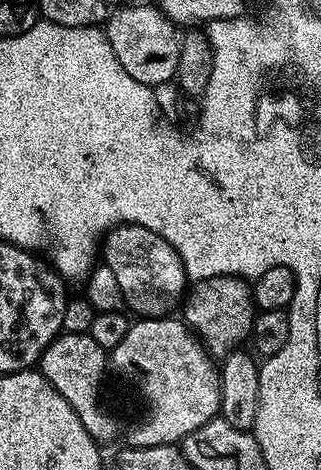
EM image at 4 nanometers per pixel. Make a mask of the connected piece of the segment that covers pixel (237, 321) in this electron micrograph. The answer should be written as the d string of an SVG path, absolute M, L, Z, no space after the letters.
M215 276L213 279L207 279L207 280L201 280L194 282L186 292L186 295L183 299L182 305L181 305L181 312L183 311L183 314L181 314L182 320L185 322L185 324L193 330L194 333L197 334L197 337L200 338L202 341L203 346L209 351L210 356L213 356L217 359L223 359L226 354L233 351L234 348L236 348L240 343L241 339L245 336L245 338L252 332L253 328L253 319L256 317L257 309L256 306L253 304L253 294L252 294L252 288L250 287L250 284L244 279L240 277L235 276Z

